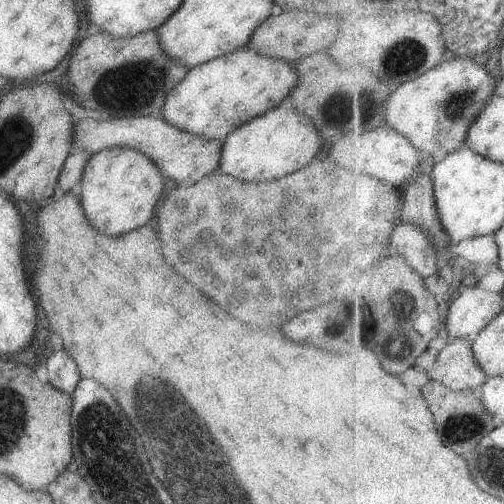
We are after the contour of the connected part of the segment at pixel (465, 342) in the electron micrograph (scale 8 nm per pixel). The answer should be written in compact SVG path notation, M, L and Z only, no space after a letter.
M477 335L451 340L439 352L439 360L433 368L431 380L440 382L454 391L478 391L490 376L487 376L487 372L479 366L475 358L475 340Z

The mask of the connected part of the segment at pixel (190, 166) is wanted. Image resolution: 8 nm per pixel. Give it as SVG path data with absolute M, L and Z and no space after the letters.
M92 116L73 125L71 132L73 150L83 150L90 155L113 147L131 148L142 152L159 169L165 180L173 180L177 185L190 185L203 176L212 173L219 164L222 141L207 140L173 128L166 120L156 116L113 117L98 121Z

